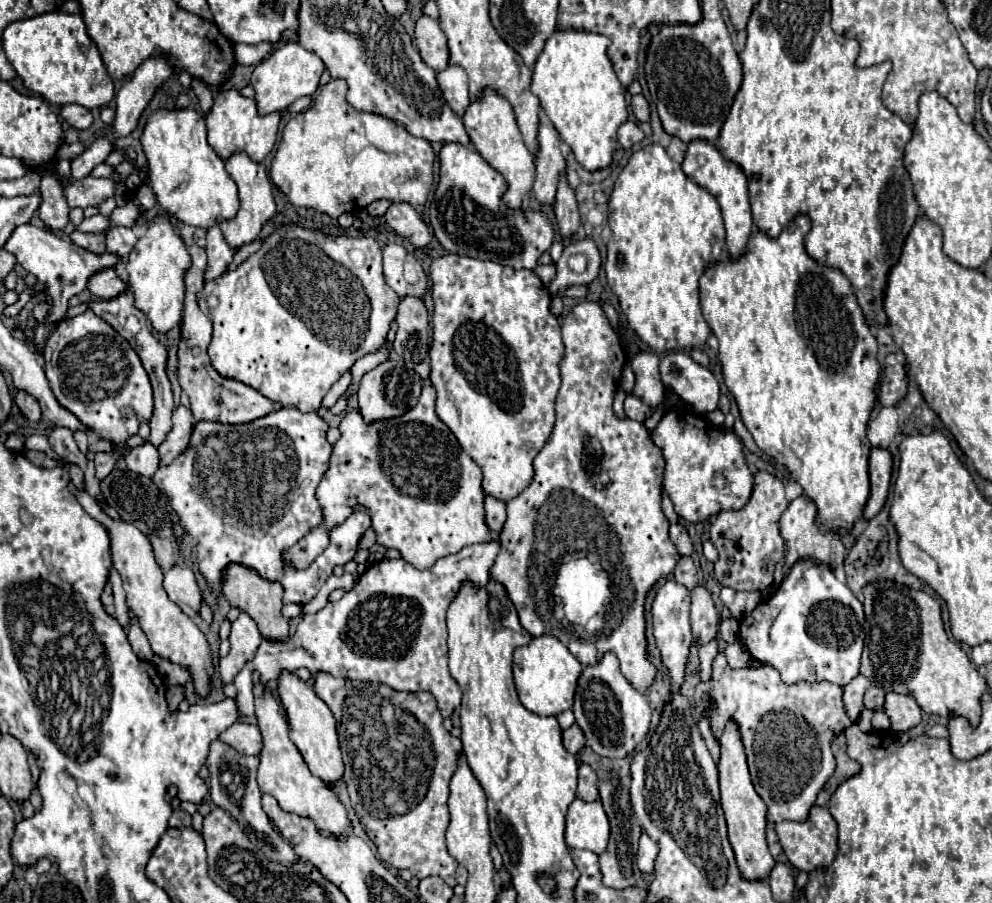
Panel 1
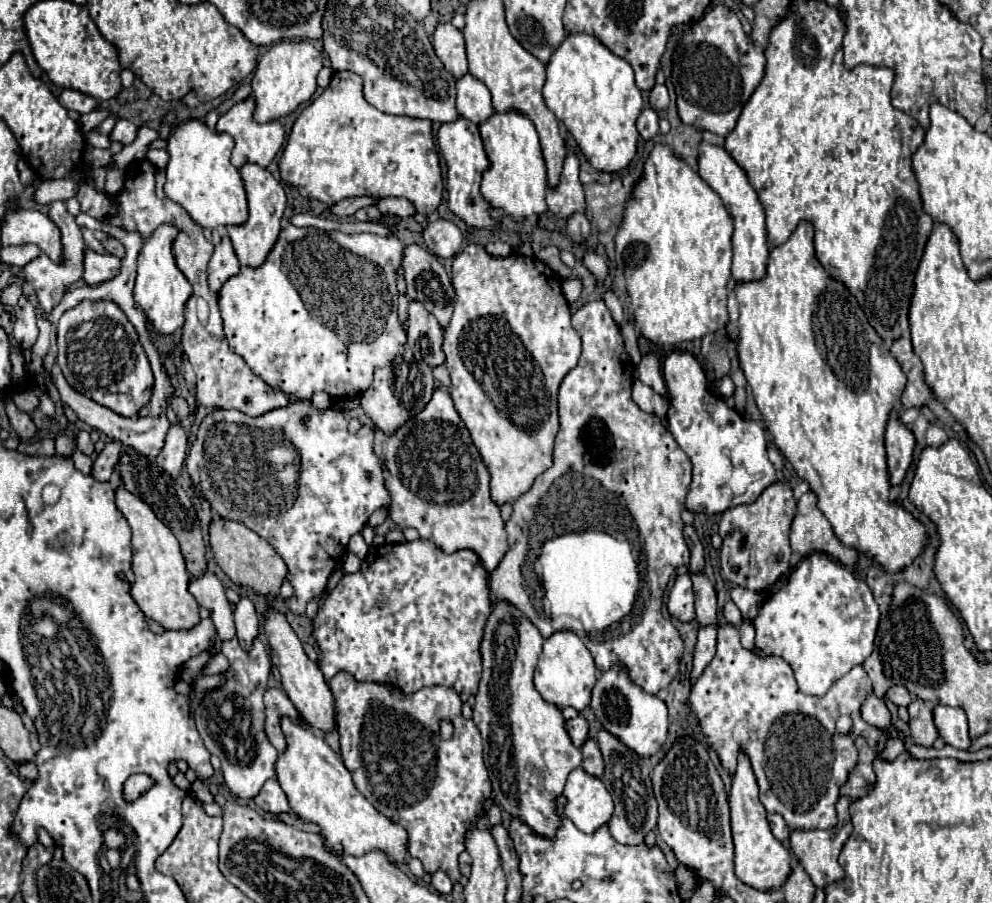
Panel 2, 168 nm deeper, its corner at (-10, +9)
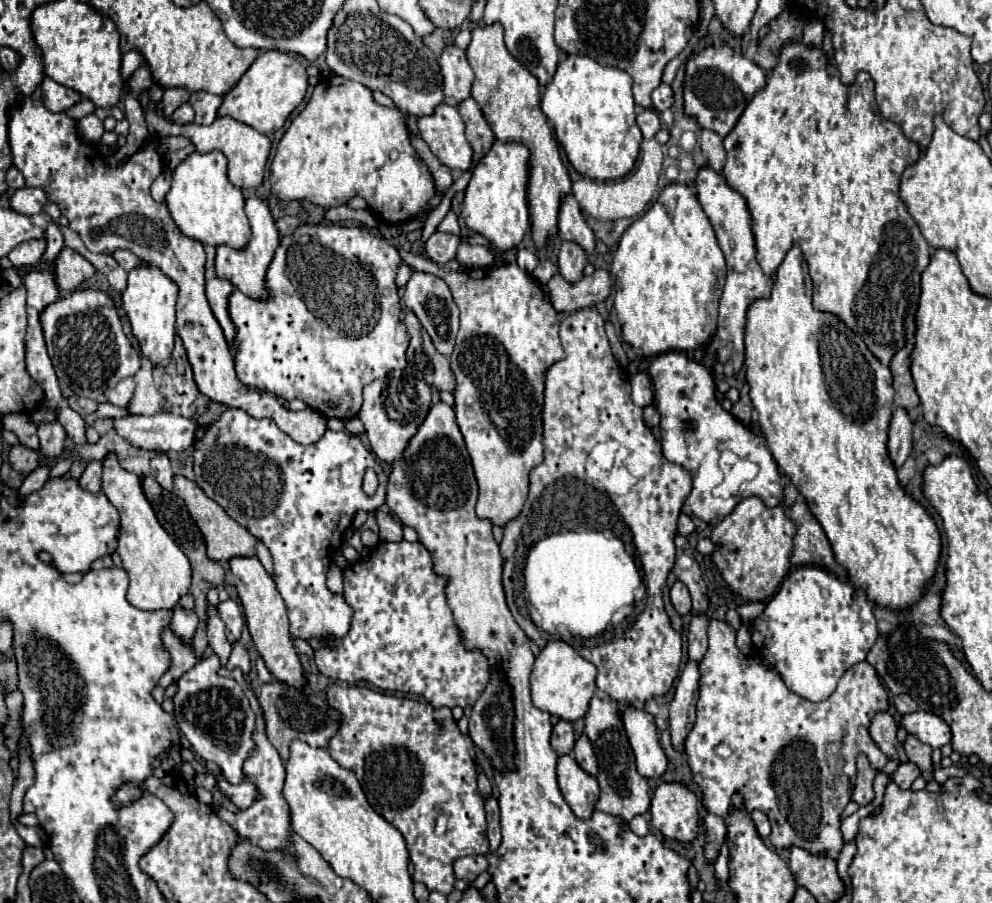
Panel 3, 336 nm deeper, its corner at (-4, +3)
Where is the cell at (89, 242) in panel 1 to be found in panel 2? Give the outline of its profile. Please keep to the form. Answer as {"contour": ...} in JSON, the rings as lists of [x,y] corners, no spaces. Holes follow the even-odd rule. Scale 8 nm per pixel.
{"contour":[[[106,236],[106,238],[102,240],[102,246],[104,246],[106,252],[110,252],[110,254],[114,254],[114,256],[118,256],[118,258],[124,256],[122,244],[118,244],[118,240],[114,240],[114,238],[110,238],[110,236]]]}

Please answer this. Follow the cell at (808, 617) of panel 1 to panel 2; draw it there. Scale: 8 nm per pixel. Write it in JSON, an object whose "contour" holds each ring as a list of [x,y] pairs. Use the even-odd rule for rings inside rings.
{"contour":[[[812,552],[796,566],[786,586],[782,586],[770,600],[762,604],[752,624],[756,628],[756,648],[760,648],[768,656],[784,658],[792,666],[802,692],[824,696],[836,680],[848,674],[850,668],[860,666],[870,656],[878,628],[878,618],[880,610],[866,582],[834,558],[822,552]]]}

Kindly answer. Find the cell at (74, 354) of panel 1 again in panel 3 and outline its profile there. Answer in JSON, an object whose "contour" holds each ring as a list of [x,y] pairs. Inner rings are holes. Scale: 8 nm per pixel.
{"contour":[[[74,290],[68,296],[60,296],[56,302],[48,304],[40,312],[40,324],[44,330],[44,340],[48,346],[48,356],[54,364],[56,376],[64,386],[68,386],[76,396],[90,398],[98,404],[110,402],[124,408],[134,394],[134,374],[140,370],[140,354],[132,348],[130,340],[122,332],[122,322],[114,308],[112,298],[102,290]]]}

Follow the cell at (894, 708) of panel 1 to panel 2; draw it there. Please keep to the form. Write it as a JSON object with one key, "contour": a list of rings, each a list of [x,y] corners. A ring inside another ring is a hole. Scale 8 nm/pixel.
{"contour":[[[920,698],[912,700],[908,706],[908,714],[910,714],[910,732],[916,744],[930,748],[934,744],[934,740],[938,738],[938,730],[934,724],[934,716],[932,716],[932,706]]]}

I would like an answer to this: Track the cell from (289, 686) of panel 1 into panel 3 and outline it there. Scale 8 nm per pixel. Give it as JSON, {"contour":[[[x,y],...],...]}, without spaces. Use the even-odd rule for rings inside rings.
{"contour":[[[234,556],[228,560],[228,568],[234,576],[234,584],[238,590],[238,596],[244,606],[246,614],[246,624],[252,634],[252,640],[264,658],[268,670],[272,670],[272,676],[280,682],[286,682],[288,686],[302,688],[304,686],[304,670],[300,664],[300,658],[294,650],[290,632],[288,632],[288,614],[286,614],[286,604],[272,580],[272,576],[264,570],[260,564],[258,556]]]}

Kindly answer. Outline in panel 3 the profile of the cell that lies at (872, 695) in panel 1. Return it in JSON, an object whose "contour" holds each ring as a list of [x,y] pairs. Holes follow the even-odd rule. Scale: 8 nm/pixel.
{"contour":[[[898,694],[894,698],[894,708],[898,714],[910,714],[910,712],[918,710],[918,704],[908,694]]]}

